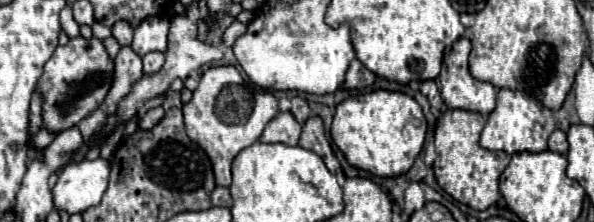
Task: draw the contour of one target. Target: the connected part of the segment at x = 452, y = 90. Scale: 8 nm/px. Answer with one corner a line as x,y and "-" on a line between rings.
454,42
446,50
442,60
442,72
440,72
440,94
448,108
480,112
480,114
488,116
496,106
496,88
488,82
480,82
470,76
468,54
470,54
470,42

